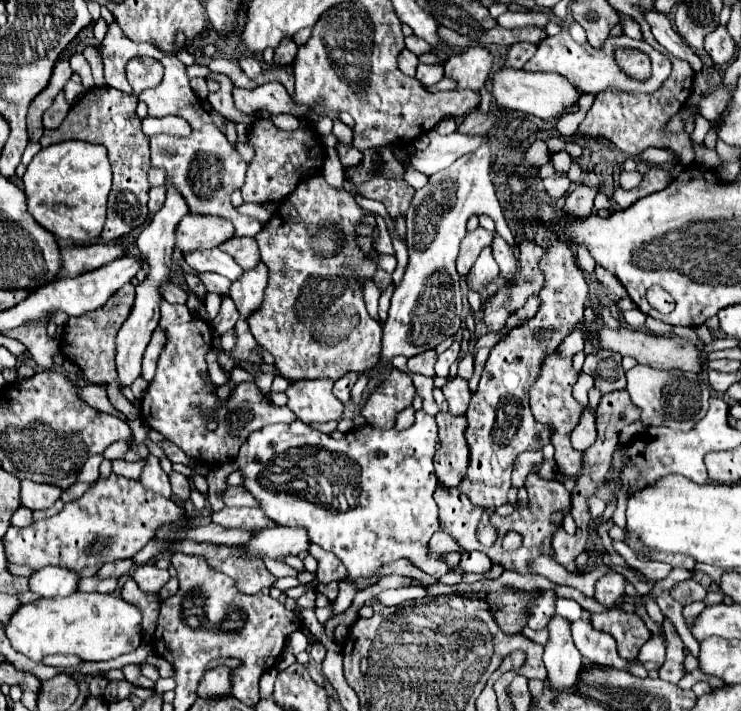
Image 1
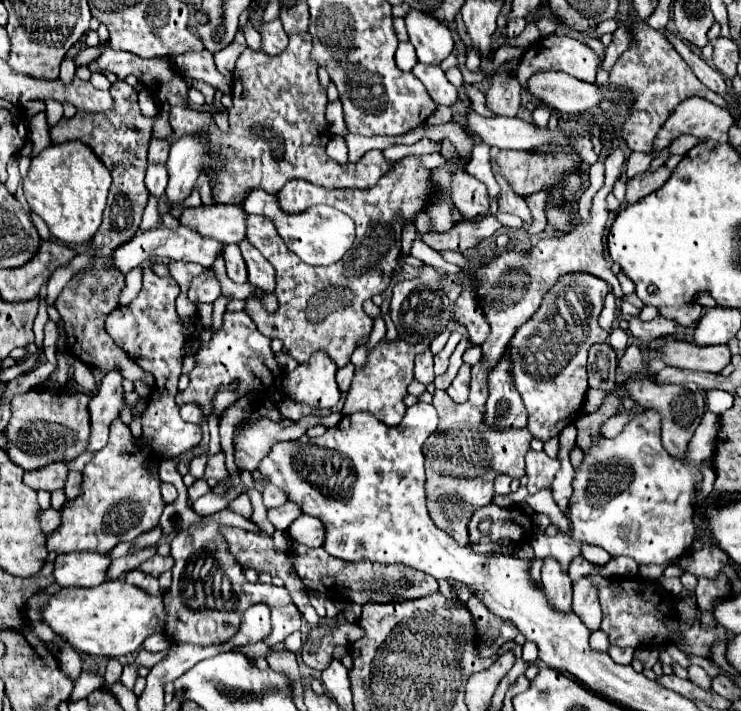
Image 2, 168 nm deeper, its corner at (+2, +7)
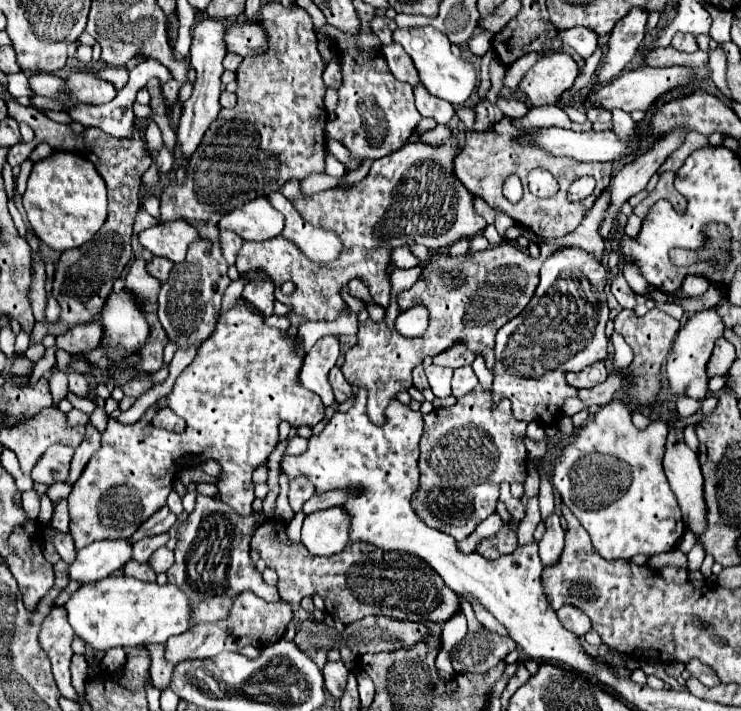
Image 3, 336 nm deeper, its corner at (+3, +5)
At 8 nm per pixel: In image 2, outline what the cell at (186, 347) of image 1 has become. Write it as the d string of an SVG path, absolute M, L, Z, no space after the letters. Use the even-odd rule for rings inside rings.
M150 267L142 269L142 289L138 297L126 305L116 307L106 317L106 333L114 339L114 343L144 371L150 371L156 377L154 391L148 401L148 409L142 417L144 437L152 439L152 447L158 457L178 457L180 453L196 447L202 439L200 425L186 423L180 417L176 407L176 393L178 393L178 377L182 369L182 347L184 347L184 333L182 321L176 313L174 301L180 293L178 283L172 277L158 277Z

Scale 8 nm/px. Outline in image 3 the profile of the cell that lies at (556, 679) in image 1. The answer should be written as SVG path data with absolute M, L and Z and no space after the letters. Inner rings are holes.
M553 513L551 517L547 517L545 525L547 525L547 531L545 531L543 539L539 541L539 557L541 557L543 567L555 565L555 561L559 561L559 557L563 553L563 543L565 543L563 541L565 533L559 525L559 515Z

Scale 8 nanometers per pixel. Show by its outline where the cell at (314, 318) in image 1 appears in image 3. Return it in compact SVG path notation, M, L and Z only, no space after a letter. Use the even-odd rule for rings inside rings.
M455 139L445 141L437 149L427 143L415 141L415 143L403 145L403 149L375 161L371 165L369 175L349 189L327 189L327 191L321 191L315 195L305 195L301 191L299 181L287 181L287 185L283 185L281 193L287 199L291 199L291 203L299 211L299 215L303 215L313 225L337 229L337 233L341 235L343 245L345 245L341 257L333 263L319 265L319 263L313 263L307 257L303 257L303 253L291 241L287 241L283 237L273 237L273 239L259 241L259 243L243 241L243 247L237 253L239 255L237 267L239 265L255 265L269 273L269 277L275 283L277 301L291 307L291 311L287 313L287 319L291 321L293 327L301 327L303 323L309 323L309 321L335 321L339 315L349 313L349 305L341 297L341 287L345 287L351 279L361 279L371 289L371 295L375 295L375 299L377 299L377 295L383 295L379 299L385 299L385 295L389 299L391 285L389 285L387 271L391 265L391 251L395 247L401 247L407 243L421 243L431 249L441 249L441 247L453 245L459 239L471 239L473 235L481 233L487 227L485 219L473 211L473 195L453 175L455 153L457 153ZM285 281L293 281L297 287L297 291L291 297L281 293L281 283L285 283Z

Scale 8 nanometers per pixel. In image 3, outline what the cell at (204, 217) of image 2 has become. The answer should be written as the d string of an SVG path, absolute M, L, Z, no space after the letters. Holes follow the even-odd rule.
M263 197L247 201L243 207L233 209L231 213L227 213L227 217L221 219L219 229L231 229L237 235L241 235L241 239L245 241L265 241L271 237L277 237L283 231L283 215L277 209L271 209L271 203Z

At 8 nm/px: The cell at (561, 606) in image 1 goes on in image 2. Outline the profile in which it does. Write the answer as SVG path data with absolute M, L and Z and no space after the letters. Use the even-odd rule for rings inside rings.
M654 409L636 413L612 439L596 435L584 453L580 469L574 473L570 533L559 531L553 537L536 533L532 541L534 553L556 557L564 569L568 569L572 557L580 555L584 543L602 547L612 557L628 555L644 565L680 559L696 537L692 499L700 481L698 465L712 455L716 419L714 413L704 415L694 433L692 463L688 465L666 455L660 443L660 415Z

